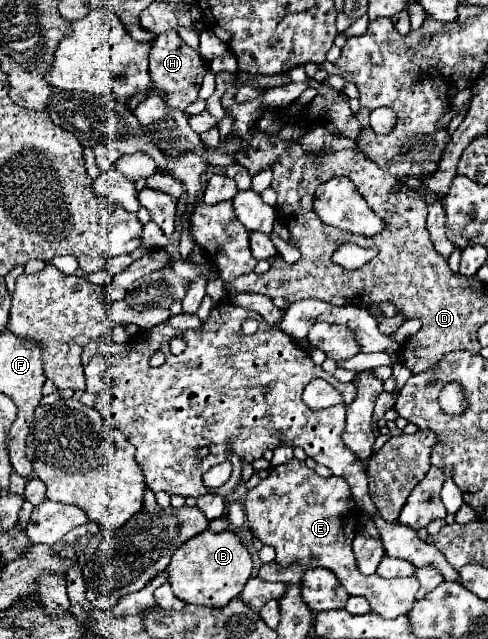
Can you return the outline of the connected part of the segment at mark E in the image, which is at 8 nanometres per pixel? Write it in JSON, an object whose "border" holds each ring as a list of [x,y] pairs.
{"border":[[[292,458],[272,468],[270,476],[248,492],[244,512],[252,534],[276,550],[276,562],[280,566],[298,562],[302,568],[328,568],[350,596],[364,596],[372,612],[384,618],[398,618],[410,612],[410,604],[420,588],[416,576],[386,580],[380,576],[364,576],[356,566],[352,540],[360,526],[360,510],[346,480],[336,476],[320,478],[304,462]]]}

